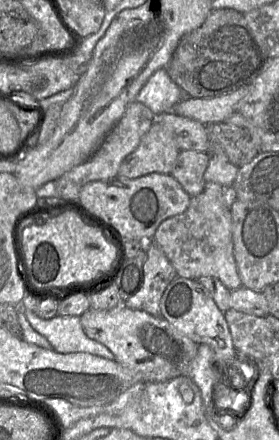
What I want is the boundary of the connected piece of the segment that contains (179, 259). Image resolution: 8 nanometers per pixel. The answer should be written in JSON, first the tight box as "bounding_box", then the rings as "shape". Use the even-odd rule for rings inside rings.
{"bounding_box":[152,191,242,291],"shape":[[[203,191],[191,197],[186,211],[158,226],[152,242],[166,255],[177,276],[194,280],[215,277],[231,291],[242,287],[233,254],[231,211],[216,196]]]}

